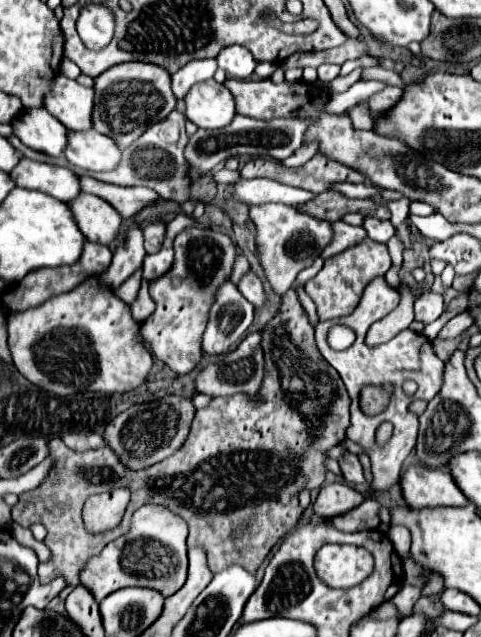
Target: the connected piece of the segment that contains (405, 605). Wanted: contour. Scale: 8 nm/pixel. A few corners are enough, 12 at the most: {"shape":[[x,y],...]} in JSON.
{"shape":[[399,589],[391,599],[399,603],[401,615],[411,615],[415,601],[421,593],[413,589]]}

